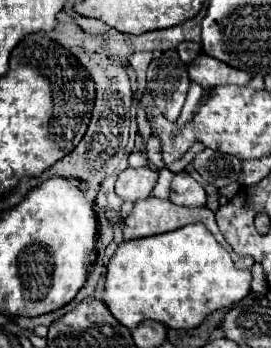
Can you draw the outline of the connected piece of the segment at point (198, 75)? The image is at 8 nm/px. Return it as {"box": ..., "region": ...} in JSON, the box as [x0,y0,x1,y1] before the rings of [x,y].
{"box":[189,54,251,88],"region":[[[199,54],[189,64],[189,78],[191,82],[197,82],[201,88],[213,88],[217,84],[237,84],[247,86],[251,76],[247,72],[235,70],[221,60],[215,60],[207,54]]]}

